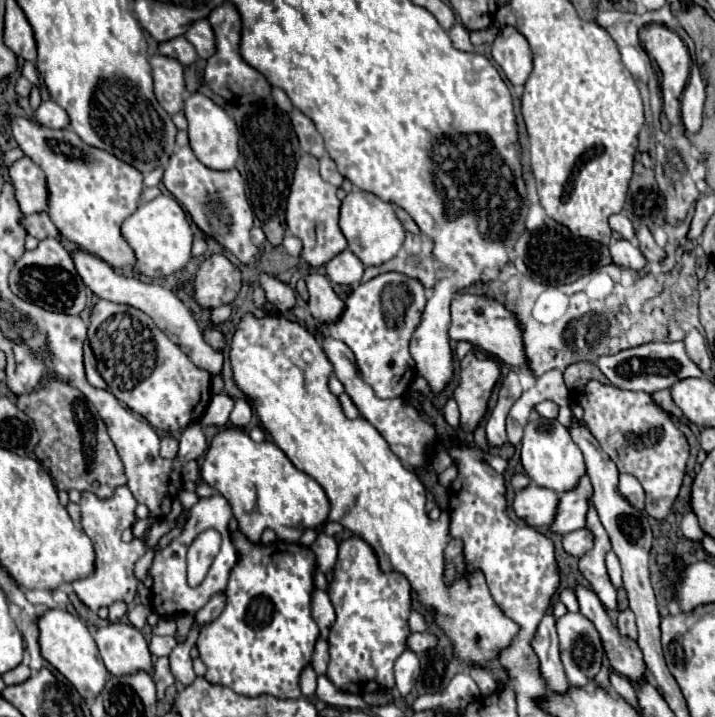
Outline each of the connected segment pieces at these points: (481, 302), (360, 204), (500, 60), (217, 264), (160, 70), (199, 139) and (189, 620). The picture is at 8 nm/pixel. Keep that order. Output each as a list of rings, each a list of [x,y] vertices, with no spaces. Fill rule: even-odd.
[[[457,294],[453,298],[453,302],[451,302],[451,328],[449,328],[449,336],[453,340],[467,340],[473,346],[483,348],[489,354],[497,356],[505,364],[519,368],[527,376],[533,376],[533,372],[529,368],[529,358],[525,354],[521,322],[517,320],[517,316],[511,310],[505,308],[505,304],[501,304],[495,298],[473,296],[473,294]]]
[[[353,190],[343,198],[339,228],[349,242],[349,250],[365,266],[379,266],[379,264],[391,260],[393,256],[397,256],[397,252],[405,240],[405,228],[399,222],[397,214],[393,210],[393,204],[383,202],[375,194],[363,192],[363,190]]]
[[[505,26],[497,34],[497,38],[491,44],[491,56],[501,66],[501,70],[505,72],[507,80],[513,86],[525,84],[525,80],[529,78],[529,72],[533,70],[529,42],[513,26]]]
[[[223,254],[203,260],[193,278],[193,298],[205,310],[231,304],[241,290],[241,270]]]
[[[155,54],[149,58],[155,80],[155,96],[159,104],[169,112],[177,114],[183,110],[183,94],[185,94],[185,78],[183,66],[177,60]]]
[[[201,92],[197,94],[191,94],[187,100],[185,100],[185,116],[187,116],[187,122],[189,122],[189,142],[191,142],[191,148],[195,152],[195,156],[207,166],[207,168],[213,168],[213,170],[231,170],[239,158],[239,132],[237,132],[237,126],[233,122],[233,118],[229,118],[229,114],[219,108],[217,104],[213,104],[207,96],[203,96]]]
[[[181,614],[181,616],[175,618],[175,622],[177,622],[177,636],[181,636],[185,640],[187,632],[189,632],[189,628],[193,624],[193,616],[191,614]]]

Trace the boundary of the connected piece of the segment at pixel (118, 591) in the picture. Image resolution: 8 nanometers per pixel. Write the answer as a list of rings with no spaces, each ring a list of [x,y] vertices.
[[[117,486],[113,496],[109,498],[99,498],[91,492],[81,492],[79,504],[81,504],[81,526],[83,526],[83,532],[93,540],[97,560],[95,560],[93,576],[73,582],[75,594],[93,612],[97,612],[103,606],[111,606],[117,600],[131,604],[137,596],[137,586],[139,586],[137,578],[133,576],[133,566],[145,554],[143,540],[133,540],[129,544],[121,540],[123,528],[131,528],[135,524],[137,502],[133,500],[133,494],[129,492],[127,486]]]

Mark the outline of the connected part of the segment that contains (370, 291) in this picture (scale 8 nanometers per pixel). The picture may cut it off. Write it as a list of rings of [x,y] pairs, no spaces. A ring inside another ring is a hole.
[[[387,272],[365,284],[359,284],[347,298],[347,308],[345,308],[341,320],[335,324],[329,324],[329,326],[319,326],[319,330],[325,332],[329,328],[329,334],[333,338],[345,342],[353,350],[361,376],[375,390],[377,398],[399,398],[407,392],[407,388],[411,386],[411,382],[415,378],[415,362],[411,360],[411,354],[407,354],[407,346],[409,346],[409,340],[411,340],[415,328],[421,322],[425,304],[427,304],[425,288],[419,280],[407,278],[405,274],[399,274],[399,272]]]

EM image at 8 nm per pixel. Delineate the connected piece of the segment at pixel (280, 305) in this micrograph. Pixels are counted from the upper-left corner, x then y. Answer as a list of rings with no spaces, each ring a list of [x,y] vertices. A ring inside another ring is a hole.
[[[263,272],[259,274],[259,284],[265,290],[267,302],[271,302],[281,314],[287,314],[295,306],[297,294],[289,284],[285,284],[281,280],[275,280],[273,276],[267,276]]]

